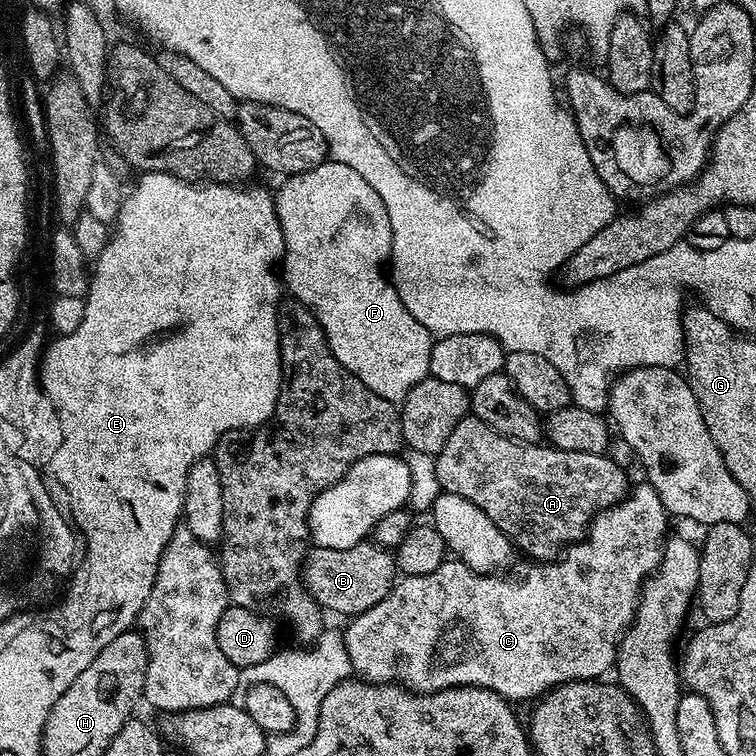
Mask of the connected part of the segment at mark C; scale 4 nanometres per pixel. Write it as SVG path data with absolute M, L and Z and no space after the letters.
M641 482L633 487L625 495L623 500L611 504L604 511L596 513L592 517L592 523L588 526L586 538L581 538L574 544L569 544L561 551L560 555L551 562L536 562L525 570L521 576L504 576L508 574L477 574L459 560L459 558L448 558L438 570L425 576L404 576L397 579L393 584L391 592L378 606L370 606L362 614L351 617L347 621L348 630L343 631L346 654L352 663L353 673L361 680L367 680L369 684L390 684L399 682L409 692L427 694L430 692L441 692L447 688L458 686L478 686L489 688L509 702L516 700L528 700L539 697L541 694L553 689L557 684L569 684L572 680L594 680L604 678L613 671L616 663L616 648L620 644L620 637L627 630L636 614L636 602L640 598L640 590L645 580L655 573L656 567L660 565L660 559L664 553L664 542L669 535L668 520L670 514L662 506L662 498L653 490L652 485Z

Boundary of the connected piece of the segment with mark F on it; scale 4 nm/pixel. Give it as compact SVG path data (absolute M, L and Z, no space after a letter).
M331 158L326 159L316 169L306 170L305 173L294 173L283 182L285 184L280 189L275 189L274 199L276 201L276 213L280 219L282 234L284 235L282 284L287 295L289 292L292 295L289 297L295 303L304 305L305 308L309 308L316 315L316 321L320 323L326 334L326 342L330 346L334 358L338 358L338 362L346 371L354 374L354 378L358 378L370 390L374 390L374 394L393 402L403 401L412 387L417 386L423 379L429 377L430 350L434 343L434 336L433 333L426 330L426 326L422 326L422 322L418 322L418 318L414 318L414 314L410 314L410 310L404 308L404 303L396 293L395 284L386 275L386 265L389 263L392 254L392 227L384 199L378 194L378 190L374 190L374 186L370 186L370 182L366 182L366 178L362 178L362 174L358 174L358 170L350 170L350 166Z

